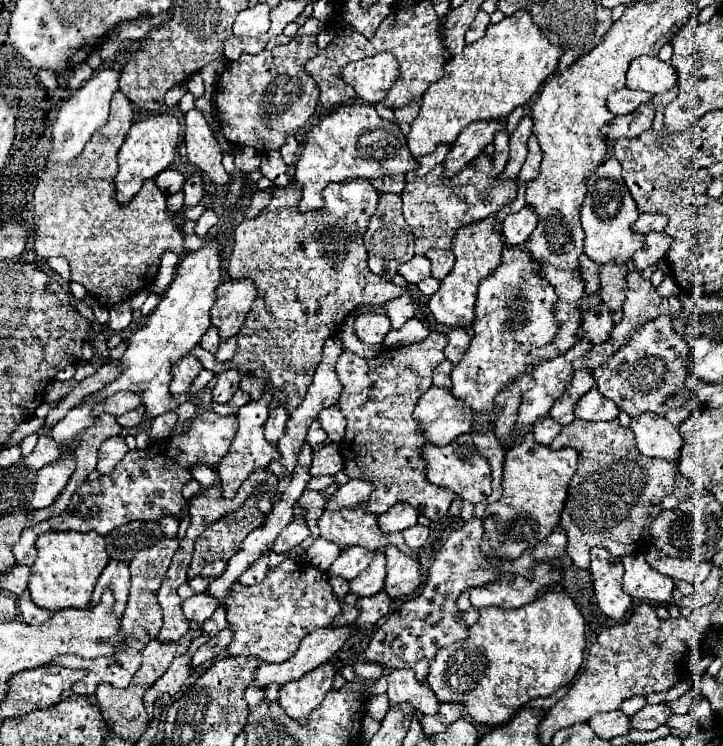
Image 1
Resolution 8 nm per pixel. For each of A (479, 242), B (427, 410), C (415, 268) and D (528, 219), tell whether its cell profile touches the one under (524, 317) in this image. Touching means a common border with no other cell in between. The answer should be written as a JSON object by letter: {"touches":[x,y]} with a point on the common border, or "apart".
{"A":{"touches":[481,281]},"B":{"touches":[462,402]},"C":"apart","D":{"touches":[514,246]}}

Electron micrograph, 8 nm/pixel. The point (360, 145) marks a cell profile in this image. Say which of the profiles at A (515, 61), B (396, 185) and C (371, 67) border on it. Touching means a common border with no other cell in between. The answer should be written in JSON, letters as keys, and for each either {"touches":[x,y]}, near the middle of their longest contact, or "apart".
{"A":{"touches":[408,147]},"B":{"touches":[388,174]},"C":{"touches":[366,101]}}

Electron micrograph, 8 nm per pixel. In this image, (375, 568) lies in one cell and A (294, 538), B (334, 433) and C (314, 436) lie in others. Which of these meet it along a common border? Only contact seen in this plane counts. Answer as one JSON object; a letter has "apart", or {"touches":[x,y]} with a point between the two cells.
{"A":"apart","B":"apart","C":"apart"}

